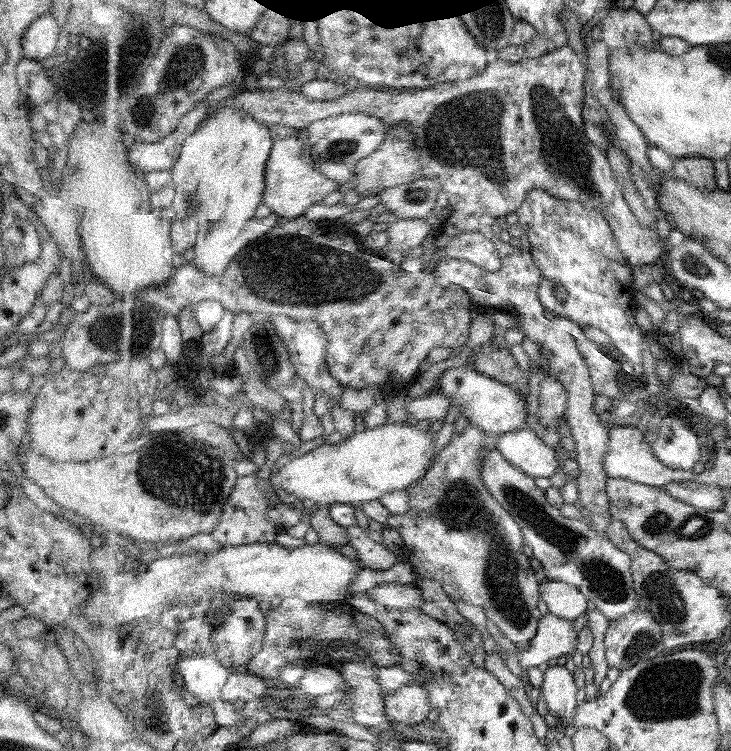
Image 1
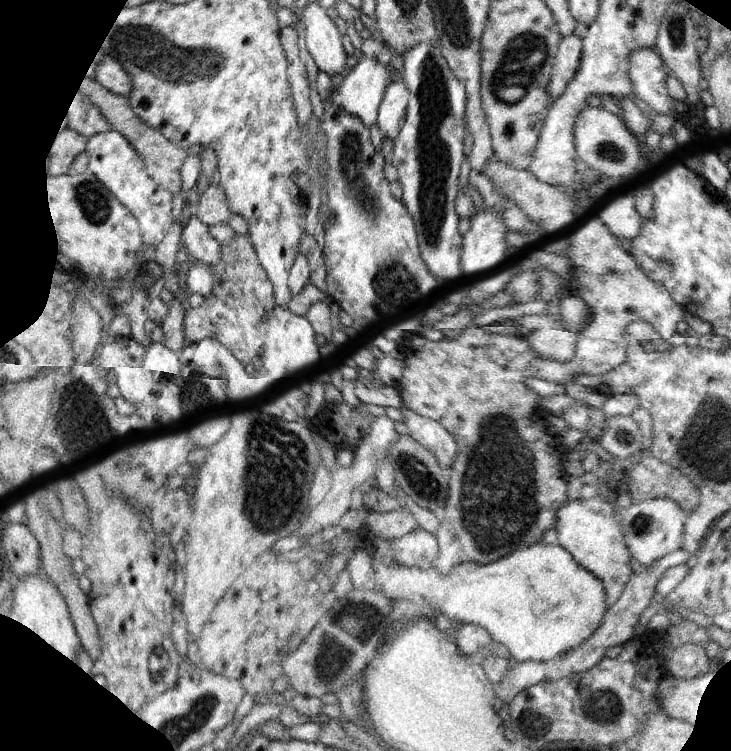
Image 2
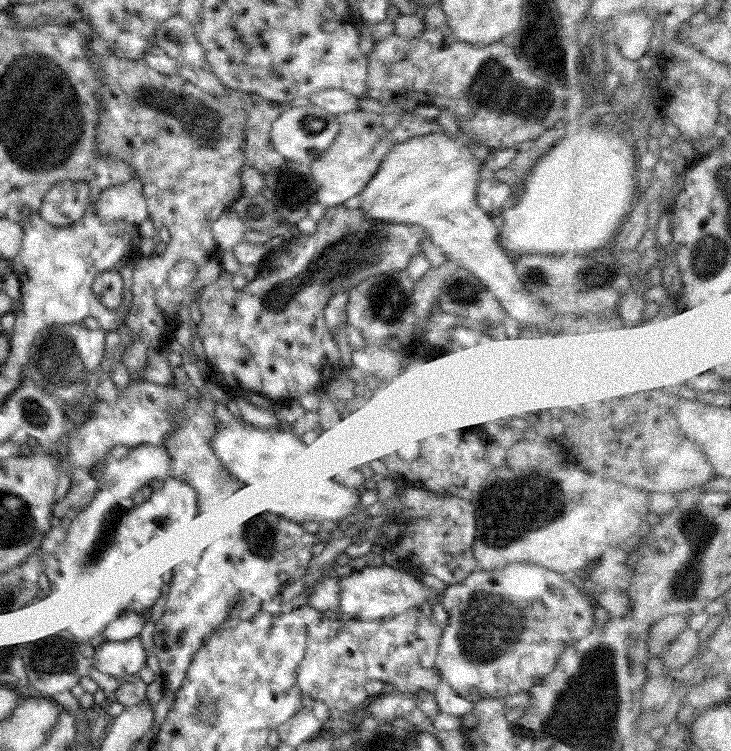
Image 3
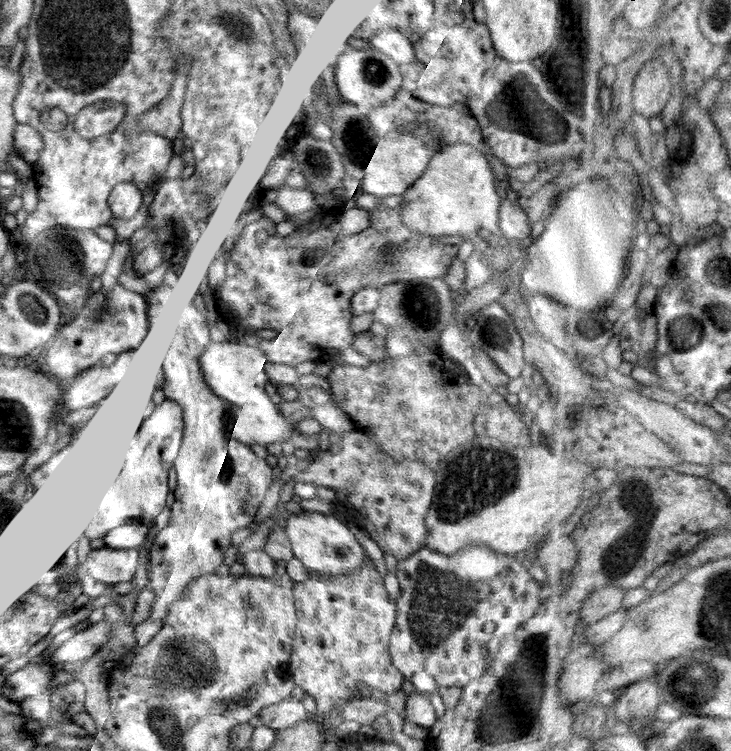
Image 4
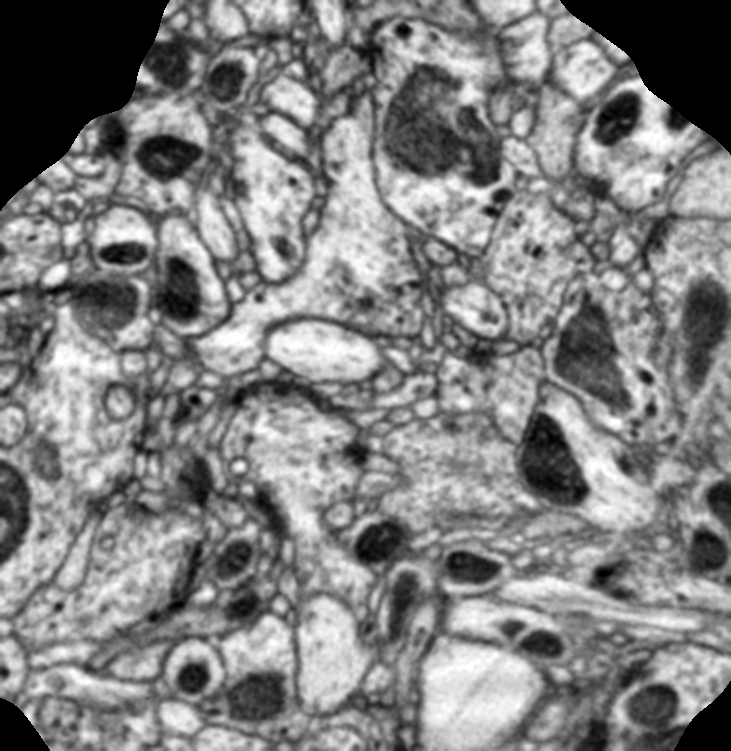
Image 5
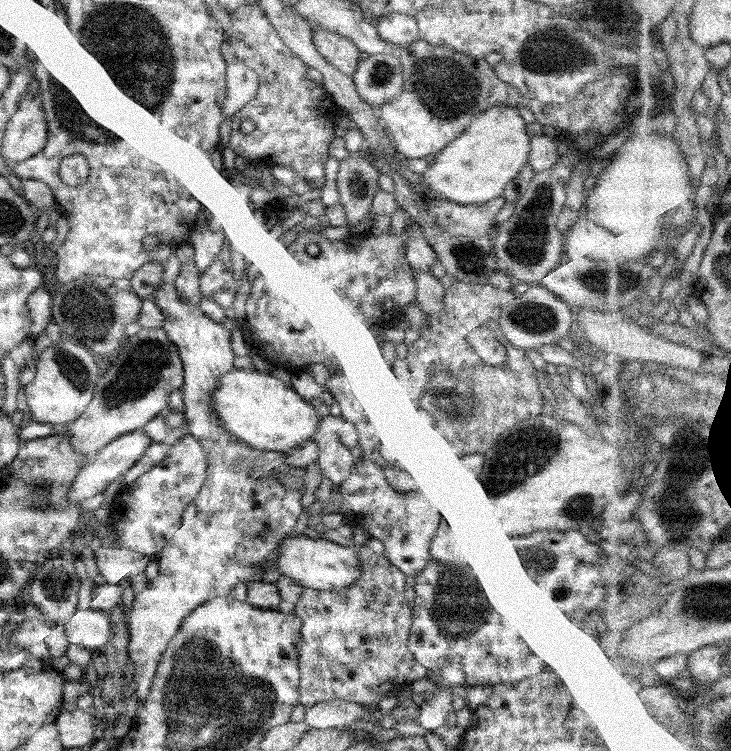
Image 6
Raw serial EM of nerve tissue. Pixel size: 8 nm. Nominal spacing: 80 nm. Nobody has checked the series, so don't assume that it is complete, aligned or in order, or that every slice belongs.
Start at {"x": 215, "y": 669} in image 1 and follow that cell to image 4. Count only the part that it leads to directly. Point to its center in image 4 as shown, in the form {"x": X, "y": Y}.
{"x": 417, "y": 710}

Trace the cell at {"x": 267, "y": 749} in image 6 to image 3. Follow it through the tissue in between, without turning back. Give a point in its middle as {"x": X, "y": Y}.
{"x": 302, "y": 726}

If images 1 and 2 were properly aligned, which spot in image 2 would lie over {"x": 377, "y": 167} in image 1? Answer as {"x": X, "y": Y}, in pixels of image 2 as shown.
{"x": 637, "y": 484}

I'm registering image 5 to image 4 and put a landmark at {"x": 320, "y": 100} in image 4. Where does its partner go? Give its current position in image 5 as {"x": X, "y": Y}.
{"x": 182, "y": 617}

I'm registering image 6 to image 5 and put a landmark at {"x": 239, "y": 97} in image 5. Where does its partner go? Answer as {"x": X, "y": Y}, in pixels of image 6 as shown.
{"x": 78, "y": 579}

